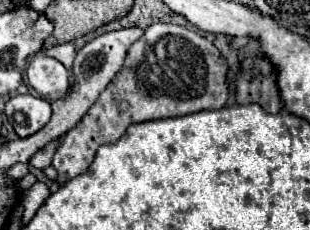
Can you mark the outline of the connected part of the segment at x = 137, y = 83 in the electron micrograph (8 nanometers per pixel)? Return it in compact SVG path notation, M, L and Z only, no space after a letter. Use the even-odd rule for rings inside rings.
M157 23L147 27L143 37L137 39L127 51L125 65L119 75L115 75L85 117L61 139L51 163L59 173L59 187L79 173L85 173L95 159L97 149L119 141L133 123L225 107L229 95L225 75L225 59L219 55L215 45L197 31L173 23Z

